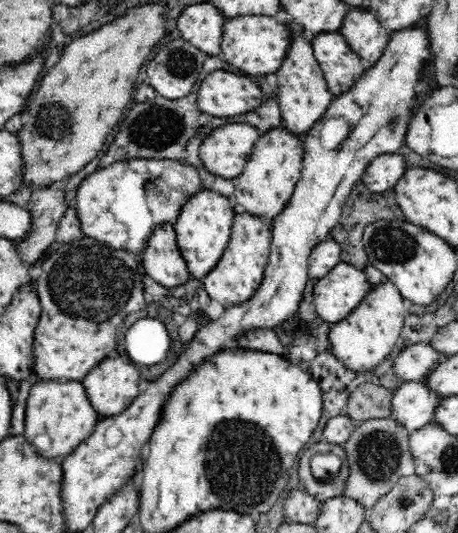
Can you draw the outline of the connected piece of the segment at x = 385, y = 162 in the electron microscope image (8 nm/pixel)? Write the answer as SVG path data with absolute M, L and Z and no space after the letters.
M395 152L378 155L366 167L360 181L369 188L369 191L380 194L387 190L393 190L405 170L403 154Z

